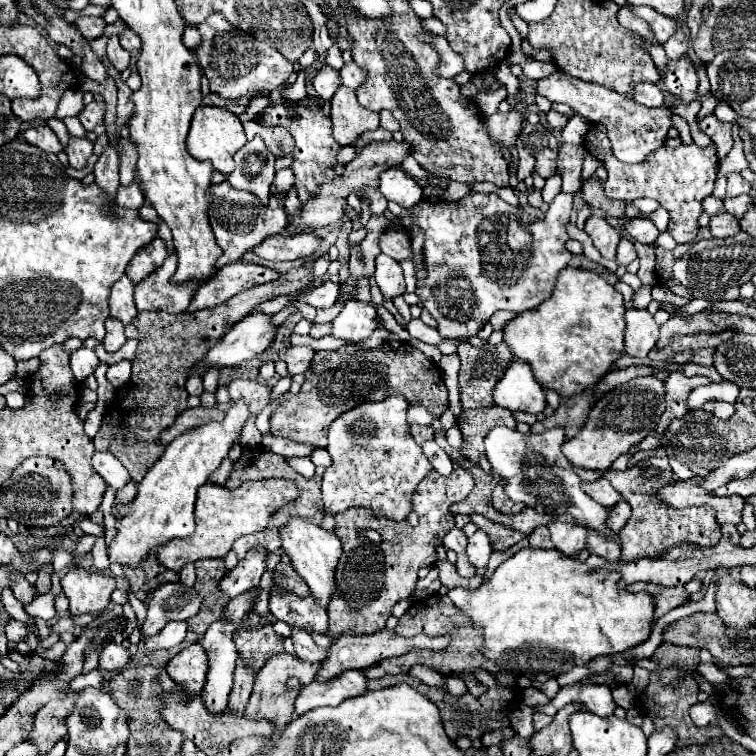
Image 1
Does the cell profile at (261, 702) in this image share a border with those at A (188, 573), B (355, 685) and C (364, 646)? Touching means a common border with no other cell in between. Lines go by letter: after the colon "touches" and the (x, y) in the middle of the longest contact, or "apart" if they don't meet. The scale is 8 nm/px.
A: apart
B: touches (295, 689)
C: touches (318, 671)

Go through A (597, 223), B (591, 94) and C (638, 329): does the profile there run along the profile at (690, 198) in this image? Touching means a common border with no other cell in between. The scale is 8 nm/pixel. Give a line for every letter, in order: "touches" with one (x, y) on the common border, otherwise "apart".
A: apart
B: touches (615, 156)
C: apart

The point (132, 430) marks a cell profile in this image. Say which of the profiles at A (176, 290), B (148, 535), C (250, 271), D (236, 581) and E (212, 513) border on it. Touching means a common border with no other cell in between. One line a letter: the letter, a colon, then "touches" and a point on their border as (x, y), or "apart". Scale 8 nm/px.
A: touches (163, 311)
B: touches (152, 465)
C: touches (233, 296)
D: apart
E: apart

